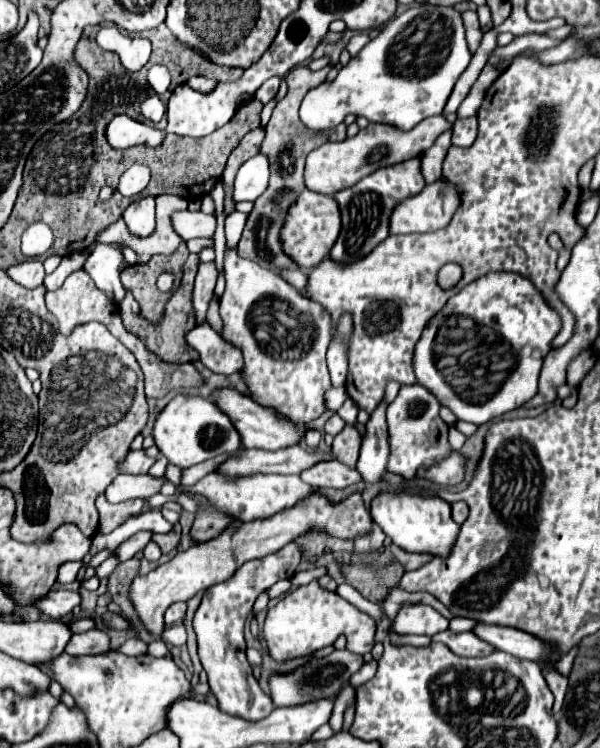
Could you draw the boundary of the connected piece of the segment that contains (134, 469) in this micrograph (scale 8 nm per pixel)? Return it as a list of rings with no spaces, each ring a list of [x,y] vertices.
[[[143,449],[129,450],[127,456],[119,462],[119,472],[132,475],[145,474],[156,461],[157,458],[145,456]]]

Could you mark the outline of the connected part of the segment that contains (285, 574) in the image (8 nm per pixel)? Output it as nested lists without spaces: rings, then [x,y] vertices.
[[[289,542],[275,554],[245,562],[241,568],[237,568],[237,572],[229,580],[205,590],[205,596],[193,618],[193,628],[199,642],[199,658],[209,676],[211,692],[215,694],[219,708],[227,714],[241,716],[245,720],[261,720],[269,716],[269,712],[273,710],[271,698],[259,688],[251,672],[251,666],[245,658],[243,628],[255,598],[261,592],[267,592],[277,580],[291,578],[297,572],[301,560],[303,560],[303,550],[295,542]]]

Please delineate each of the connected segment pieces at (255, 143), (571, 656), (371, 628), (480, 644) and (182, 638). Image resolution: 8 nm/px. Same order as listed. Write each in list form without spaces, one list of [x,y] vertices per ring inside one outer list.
[[[260,126],[255,130],[247,133],[244,138],[239,142],[239,146],[231,152],[229,160],[227,160],[227,166],[225,166],[225,172],[221,176],[223,180],[223,188],[225,188],[225,216],[235,212],[235,200],[233,200],[233,180],[235,180],[235,174],[239,170],[239,166],[249,160],[251,156],[259,154],[261,150],[261,143],[265,136],[265,130]]]
[[[575,646],[571,652],[561,656],[557,662],[555,662],[555,672],[561,674],[561,676],[567,676],[571,672],[571,666],[573,666],[573,661],[578,655],[578,646]]]
[[[313,580],[305,586],[293,588],[285,594],[273,608],[267,612],[267,620],[263,626],[263,636],[269,648],[269,654],[275,660],[287,660],[291,656],[307,656],[319,648],[331,646],[341,634],[347,638],[347,650],[355,654],[369,654],[375,644],[375,620],[343,600],[337,592],[329,592]]]
[[[445,630],[445,632],[435,634],[431,640],[443,642],[445,646],[449,646],[459,656],[487,656],[487,654],[491,654],[495,650],[495,648],[491,648],[491,644],[483,642],[475,632],[453,634],[453,632]]]
[[[169,626],[169,628],[165,628],[165,632],[163,632],[163,640],[165,642],[169,642],[169,644],[173,644],[173,646],[183,646],[185,642],[187,642],[187,634],[185,634],[185,628],[183,626]]]

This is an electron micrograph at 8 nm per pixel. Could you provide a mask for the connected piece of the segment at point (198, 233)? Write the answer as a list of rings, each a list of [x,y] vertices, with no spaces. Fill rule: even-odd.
[[[177,212],[173,216],[173,224],[175,224],[175,232],[179,232],[179,236],[183,236],[183,240],[191,240],[191,238],[213,238],[215,228],[217,228],[217,218],[215,216],[207,216],[203,212]]]

